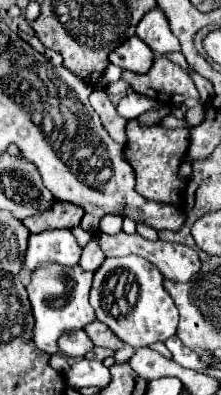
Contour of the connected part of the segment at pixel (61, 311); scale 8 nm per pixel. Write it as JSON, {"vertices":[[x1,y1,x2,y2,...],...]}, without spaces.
{"vertices":[[48,265,48,267,32,273,32,279,26,285,26,289,28,289,28,297,32,303,34,317,36,317,32,341,36,343,38,349,42,349,50,355,56,353,58,339,64,333,84,329,88,323,92,323,96,319,94,309,88,303,90,287,92,287,92,273,88,273,80,267,70,269,70,267,60,267,60,265]]}

